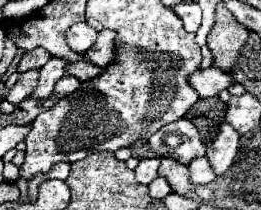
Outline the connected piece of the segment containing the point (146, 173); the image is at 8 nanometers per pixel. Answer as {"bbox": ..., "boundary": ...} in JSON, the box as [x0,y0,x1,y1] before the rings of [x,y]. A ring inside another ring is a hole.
{"bbox":[135,158,159,184],"boundary":[[[147,158],[147,160],[141,160],[135,168],[135,178],[139,184],[151,184],[153,178],[157,176],[157,168],[159,168],[159,158]]]}

